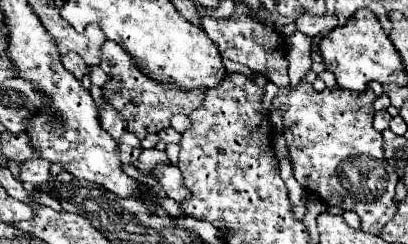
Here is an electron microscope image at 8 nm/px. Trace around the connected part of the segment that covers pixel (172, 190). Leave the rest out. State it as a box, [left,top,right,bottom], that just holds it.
[151,163,189,201]

